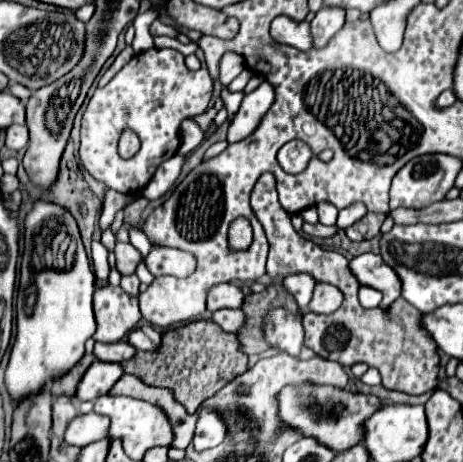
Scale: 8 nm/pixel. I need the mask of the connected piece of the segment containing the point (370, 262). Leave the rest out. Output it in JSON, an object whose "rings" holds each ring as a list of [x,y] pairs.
{"rings":[[[363,253],[355,259],[349,261],[349,269],[351,273],[357,277],[357,281],[365,287],[373,287],[377,291],[383,293],[383,301],[381,301],[381,309],[389,309],[401,295],[401,281],[397,277],[397,273],[393,273],[393,269],[389,269],[379,255],[373,253]]]}

